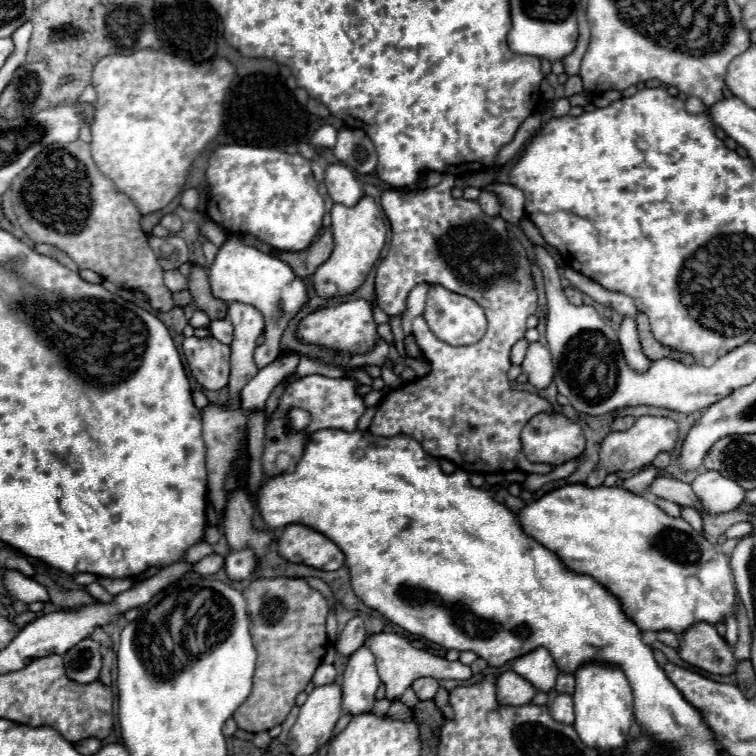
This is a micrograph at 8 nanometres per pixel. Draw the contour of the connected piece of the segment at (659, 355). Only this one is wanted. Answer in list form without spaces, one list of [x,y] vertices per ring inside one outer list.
[[[638,313],[636,315],[636,325],[638,325],[638,335],[640,335],[640,343],[642,343],[642,349],[644,349],[644,355],[650,359],[650,361],[658,361],[658,359],[674,359],[674,361],[680,361],[684,365],[692,365],[694,359],[690,355],[684,355],[684,353],[678,353],[678,351],[672,351],[664,345],[660,345],[652,331],[650,331],[650,325],[648,325],[648,317],[644,313]]]

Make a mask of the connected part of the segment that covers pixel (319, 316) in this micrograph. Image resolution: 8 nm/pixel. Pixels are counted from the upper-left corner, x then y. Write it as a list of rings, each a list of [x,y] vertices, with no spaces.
[[[364,299],[348,301],[348,303],[342,303],[338,307],[328,307],[328,309],[322,309],[322,311],[308,315],[300,323],[298,333],[308,343],[318,343],[318,345],[326,345],[326,347],[332,347],[336,351],[348,351],[348,353],[366,351],[378,339],[370,303]]]

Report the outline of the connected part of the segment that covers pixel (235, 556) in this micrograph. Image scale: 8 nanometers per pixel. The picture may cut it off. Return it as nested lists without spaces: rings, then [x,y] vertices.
[[[250,547],[240,551],[230,551],[226,557],[226,573],[232,581],[242,581],[250,577],[256,563],[258,563],[258,557]]]

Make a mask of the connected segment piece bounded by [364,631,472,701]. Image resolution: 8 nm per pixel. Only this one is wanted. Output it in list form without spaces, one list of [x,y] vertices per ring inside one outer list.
[[[376,633],[376,635],[370,635],[364,643],[372,655],[376,657],[376,667],[378,667],[378,675],[382,679],[382,683],[386,685],[386,697],[390,701],[394,699],[400,699],[400,695],[404,693],[404,689],[408,689],[416,679],[420,677],[434,677],[434,679],[460,679],[460,681],[466,681],[472,677],[472,671],[468,665],[462,665],[460,661],[446,661],[444,657],[436,657],[436,655],[430,655],[428,651],[424,649],[416,649],[410,645],[408,639],[396,635],[396,633]]]

